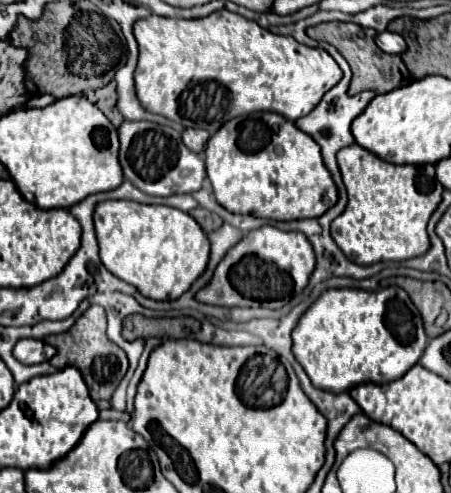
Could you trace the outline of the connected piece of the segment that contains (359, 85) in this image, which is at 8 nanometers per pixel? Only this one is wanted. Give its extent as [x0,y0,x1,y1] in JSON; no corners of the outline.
[307,21,413,95]

